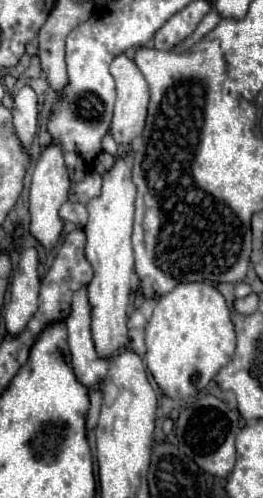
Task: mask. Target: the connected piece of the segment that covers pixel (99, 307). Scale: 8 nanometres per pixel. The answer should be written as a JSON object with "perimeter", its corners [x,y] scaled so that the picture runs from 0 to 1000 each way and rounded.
{"perimeter":[[[449,317],[433,337],[388,353],[388,390],[327,410],[335,446],[327,466],[327,522],[357,538],[357,558],[335,570],[342,606],[342,663],[380,719],[426,719],[456,699],[487,695],[479,622],[502,586],[510,506],[502,506],[502,442],[510,442],[517,378],[479,317]]]}

